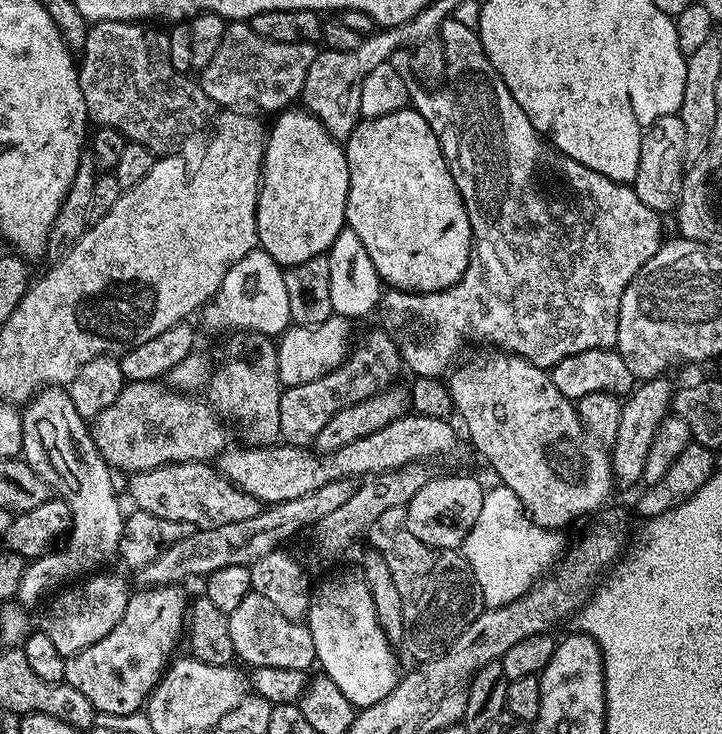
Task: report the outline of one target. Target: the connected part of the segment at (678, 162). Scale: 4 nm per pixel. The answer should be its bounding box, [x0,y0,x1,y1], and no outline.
[634,115,686,214]

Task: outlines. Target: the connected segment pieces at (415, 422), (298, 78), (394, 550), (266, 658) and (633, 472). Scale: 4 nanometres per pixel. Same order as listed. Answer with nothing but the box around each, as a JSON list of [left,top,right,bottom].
[[218,414,456,505],[198,22,318,113],[366,508,485,661],[228,592,317,670],[610,375,674,484]]

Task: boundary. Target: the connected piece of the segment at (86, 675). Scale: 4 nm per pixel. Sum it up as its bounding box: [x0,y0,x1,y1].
[64,586,186,716]

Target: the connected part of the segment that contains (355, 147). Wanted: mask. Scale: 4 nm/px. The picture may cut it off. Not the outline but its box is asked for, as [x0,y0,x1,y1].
[343,106,472,294]

